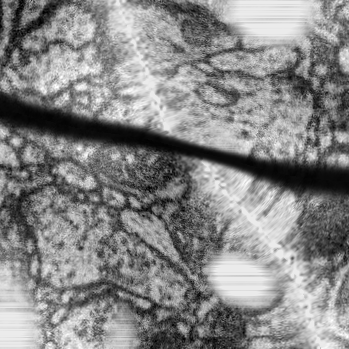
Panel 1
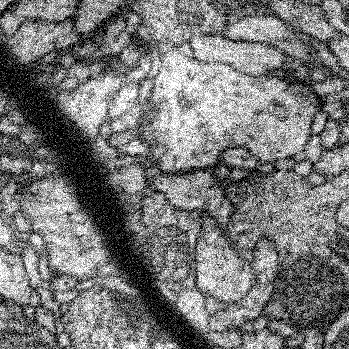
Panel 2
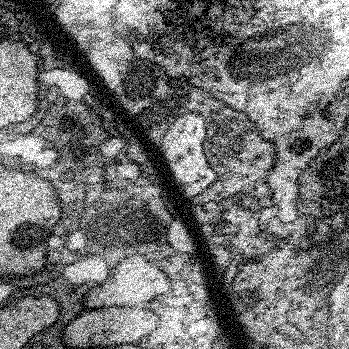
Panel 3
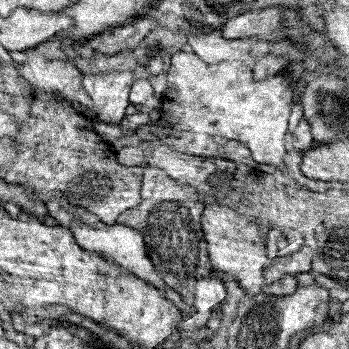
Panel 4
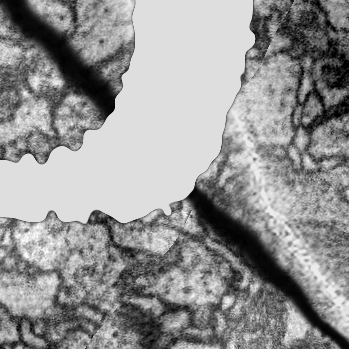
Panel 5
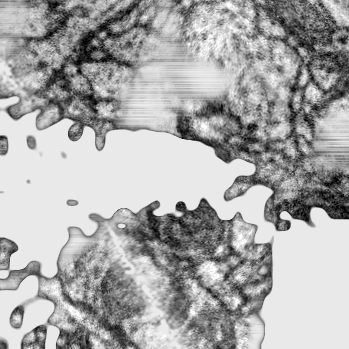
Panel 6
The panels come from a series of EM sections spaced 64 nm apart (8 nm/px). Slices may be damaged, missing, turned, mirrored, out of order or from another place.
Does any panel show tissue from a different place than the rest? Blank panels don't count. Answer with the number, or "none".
3

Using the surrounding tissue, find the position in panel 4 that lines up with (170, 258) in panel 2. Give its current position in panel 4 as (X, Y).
(175, 239)

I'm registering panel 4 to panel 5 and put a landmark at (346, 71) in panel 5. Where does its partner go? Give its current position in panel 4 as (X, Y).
(334, 96)

